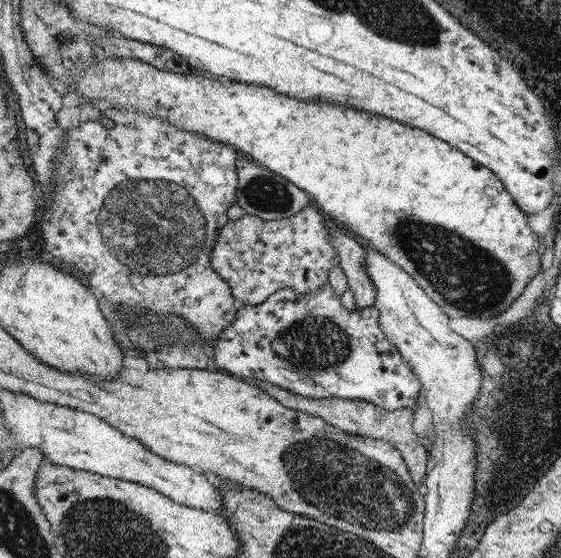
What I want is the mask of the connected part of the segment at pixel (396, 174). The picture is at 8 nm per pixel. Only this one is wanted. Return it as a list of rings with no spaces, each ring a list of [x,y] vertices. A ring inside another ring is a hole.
[[[92,55],[92,58],[88,61],[91,65],[88,68],[83,68],[83,71],[80,71],[78,74],[78,78],[72,82],[72,86],[69,86],[69,92],[73,92],[72,95],[68,95],[67,98],[72,98],[75,103],[78,103],[75,98],[79,98],[81,102],[85,102],[85,104],[91,104],[96,106],[102,100],[111,100],[111,108],[116,109],[125,109],[126,111],[136,112],[139,114],[148,114],[148,115],[155,115],[164,119],[167,119],[171,124],[178,126],[180,129],[183,128],[187,132],[194,132],[196,135],[203,135],[208,139],[213,139],[214,141],[228,144],[238,148],[239,154],[244,155],[245,157],[259,163],[260,165],[266,166],[269,170],[280,174],[283,178],[286,178],[289,182],[295,184],[297,188],[308,192],[308,194],[313,197],[313,200],[317,202],[317,205],[321,207],[321,210],[325,214],[332,218],[335,222],[340,224],[340,226],[345,230],[351,230],[351,232],[355,232],[357,236],[362,236],[369,240],[370,244],[373,245],[381,254],[384,254],[392,260],[397,266],[403,268],[407,274],[410,274],[416,281],[421,288],[427,293],[429,298],[432,298],[447,314],[449,317],[453,319],[460,317],[460,316],[471,316],[471,318],[481,318],[481,312],[487,312],[487,310],[491,310],[491,308],[495,308],[495,306],[499,306],[499,304],[505,304],[504,310],[507,310],[511,303],[514,300],[517,300],[521,294],[523,294],[523,290],[527,288],[527,284],[531,282],[531,278],[539,272],[539,266],[541,266],[541,254],[539,254],[539,250],[541,250],[541,244],[539,244],[539,239],[537,235],[531,228],[529,228],[529,224],[527,224],[527,215],[518,207],[517,201],[514,197],[511,196],[510,191],[506,188],[506,185],[499,180],[498,176],[495,176],[494,172],[491,172],[490,168],[484,167],[482,164],[474,161],[471,157],[468,157],[466,153],[462,153],[459,149],[456,149],[453,145],[447,144],[447,141],[441,140],[439,137],[431,136],[430,133],[425,132],[421,128],[415,128],[414,125],[405,124],[401,121],[391,120],[390,117],[387,116],[379,116],[378,114],[374,114],[373,112],[363,112],[362,109],[357,108],[349,108],[345,104],[338,104],[338,102],[330,102],[329,100],[320,100],[320,98],[314,98],[314,100],[301,100],[295,96],[287,96],[286,93],[283,92],[275,92],[273,88],[267,88],[266,85],[259,85],[259,84],[247,84],[242,81],[233,81],[233,80],[215,80],[214,78],[208,78],[207,76],[195,76],[194,74],[186,74],[186,73],[179,73],[179,72],[171,72],[170,70],[158,68],[155,64],[147,64],[146,61],[139,60],[138,58],[123,58],[122,56],[105,56],[105,57],[97,57],[96,55]]]

